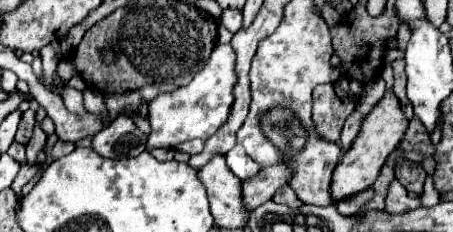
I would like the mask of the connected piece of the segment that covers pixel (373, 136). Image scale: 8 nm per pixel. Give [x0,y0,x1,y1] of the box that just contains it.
[332,91,408,203]

